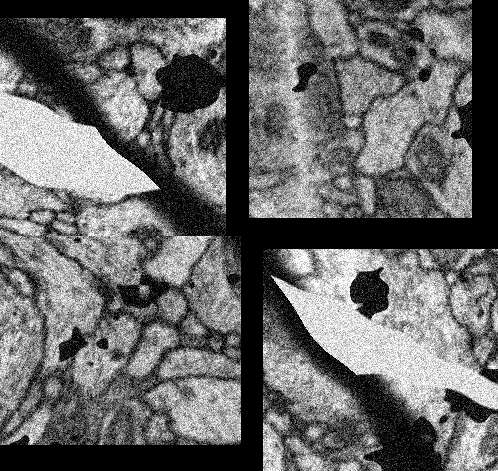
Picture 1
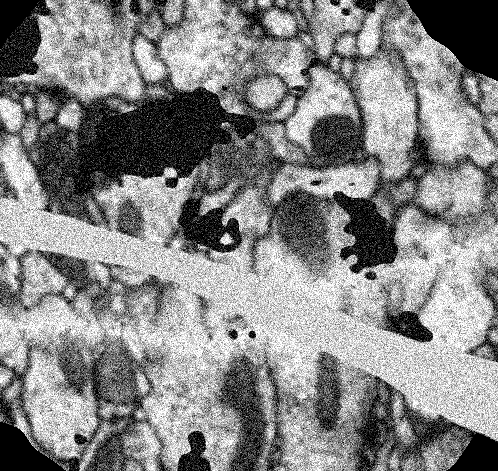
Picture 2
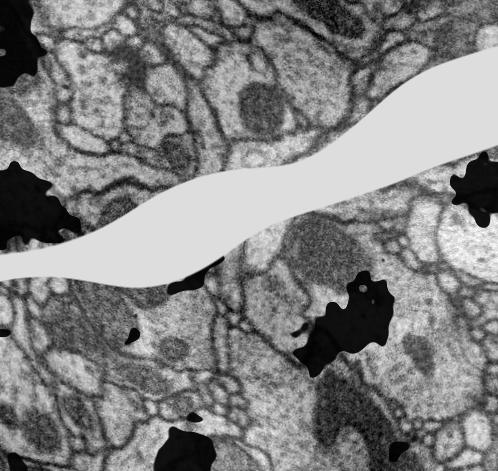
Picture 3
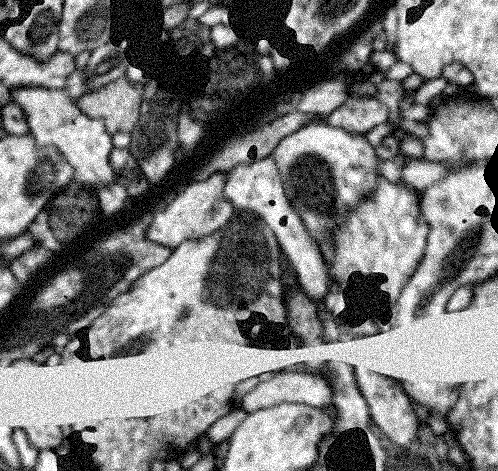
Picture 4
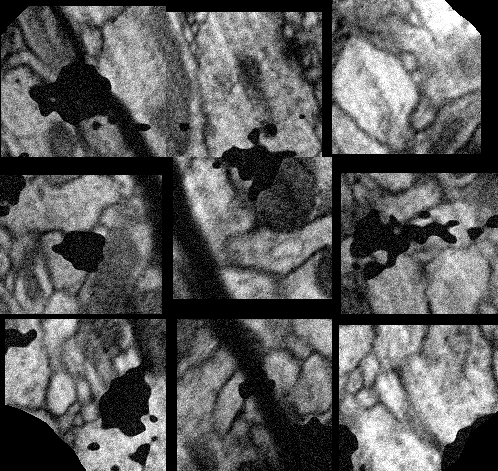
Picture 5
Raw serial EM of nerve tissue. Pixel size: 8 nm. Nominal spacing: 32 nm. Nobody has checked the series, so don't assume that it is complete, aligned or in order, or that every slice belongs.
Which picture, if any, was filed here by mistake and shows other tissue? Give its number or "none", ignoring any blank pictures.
none

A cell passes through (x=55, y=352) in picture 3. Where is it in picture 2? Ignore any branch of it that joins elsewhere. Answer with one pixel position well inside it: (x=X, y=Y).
(x=15, y=161)

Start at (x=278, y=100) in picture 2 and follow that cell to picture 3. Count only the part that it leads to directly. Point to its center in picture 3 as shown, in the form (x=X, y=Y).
(x=168, y=84)

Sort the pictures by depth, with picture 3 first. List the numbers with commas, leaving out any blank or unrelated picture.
3, 4, 5, 1, 2

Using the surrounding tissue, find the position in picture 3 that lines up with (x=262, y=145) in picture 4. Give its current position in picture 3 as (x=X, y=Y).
(x=217, y=150)

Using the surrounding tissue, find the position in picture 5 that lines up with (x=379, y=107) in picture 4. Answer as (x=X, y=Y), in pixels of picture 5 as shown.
(x=317, y=408)

